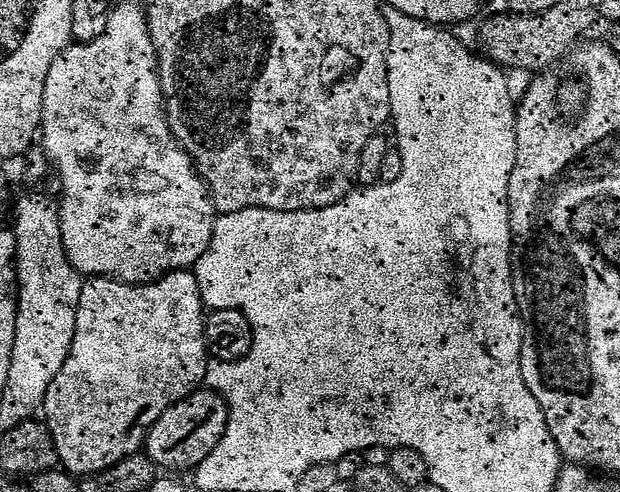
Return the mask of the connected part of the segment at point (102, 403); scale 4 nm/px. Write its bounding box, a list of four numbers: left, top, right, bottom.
[42,268,210,476]

